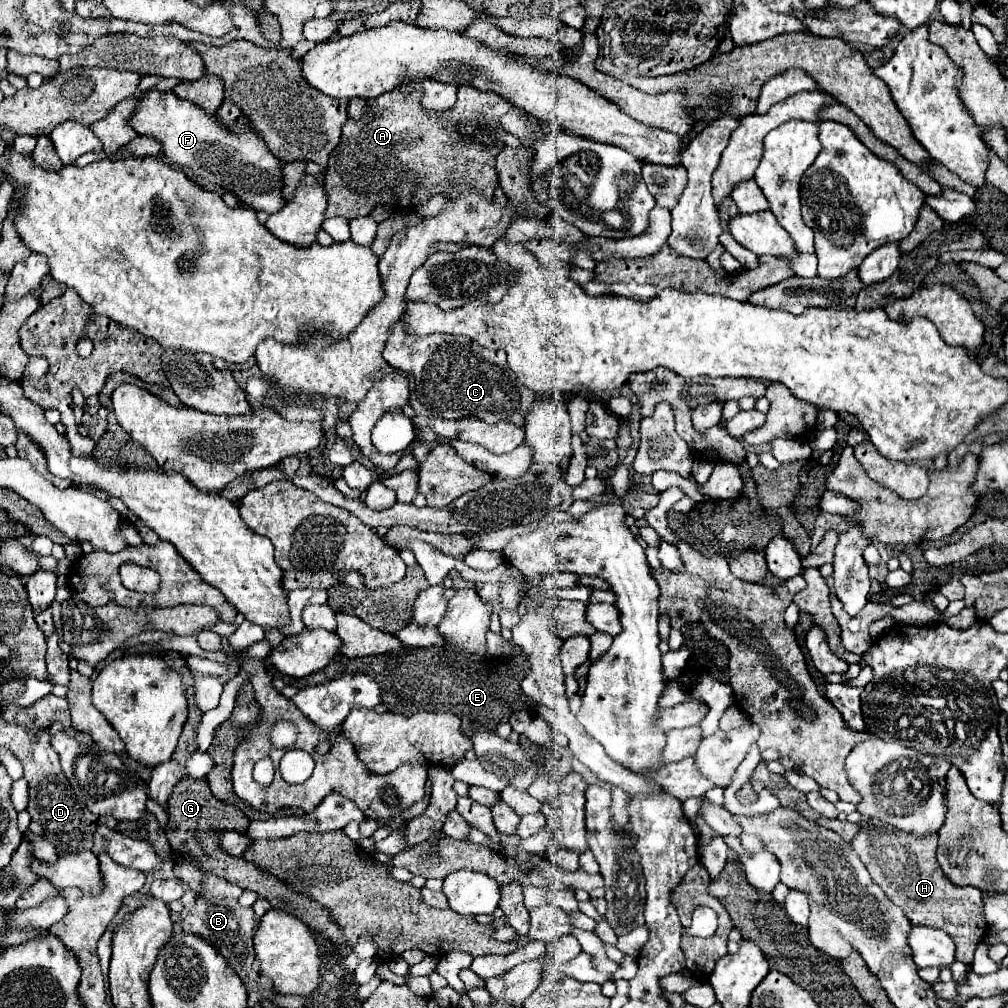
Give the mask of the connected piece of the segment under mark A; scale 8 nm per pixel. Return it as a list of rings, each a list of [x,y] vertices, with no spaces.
[[[466,85],[459,86],[458,102],[450,112],[442,114],[440,118],[438,114],[432,114],[420,106],[420,90],[404,94],[402,90],[396,88],[388,94],[382,94],[376,100],[368,100],[362,120],[348,118],[344,122],[340,146],[329,159],[324,178],[324,188],[328,194],[326,218],[344,216],[346,220],[354,220],[368,216],[372,208],[380,205],[396,210],[408,210],[417,207],[420,201],[427,200],[428,196],[441,194],[456,198],[460,196],[460,192],[471,188],[478,188],[480,194],[492,198],[498,186],[494,160],[498,152],[504,148],[502,144],[504,130],[498,126],[494,130],[494,136],[490,136],[488,128],[484,126],[488,122],[498,122],[498,116],[502,116],[510,108],[514,106],[508,100],[500,98],[498,94],[482,92]]]

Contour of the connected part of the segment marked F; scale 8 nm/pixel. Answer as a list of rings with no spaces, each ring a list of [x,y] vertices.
[[[156,90],[144,94],[136,112],[132,114],[130,126],[140,136],[150,136],[160,142],[162,156],[168,164],[190,168],[196,176],[202,176],[208,184],[216,184],[216,186],[222,186],[226,192],[232,192],[246,206],[274,214],[286,204],[286,200],[282,198],[284,178],[282,178],[280,162],[274,158],[274,154],[268,150],[268,144],[256,130],[242,130],[242,132],[234,134],[230,130],[224,130],[224,126],[220,126],[220,122],[216,122],[216,116],[208,114],[204,108],[178,98],[174,92],[156,92]]]

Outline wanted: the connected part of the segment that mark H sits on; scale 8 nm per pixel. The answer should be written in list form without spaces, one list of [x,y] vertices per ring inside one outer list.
[[[862,820],[862,830],[852,840],[852,848],[868,868],[872,880],[896,906],[904,910],[910,922],[916,922],[916,926],[940,928],[950,934],[956,944],[956,960],[972,964],[974,950],[988,932],[982,912],[982,894],[974,886],[956,886],[944,878],[944,872],[936,862],[936,834],[928,838],[914,838],[910,834],[892,830],[892,826],[886,822]]]

